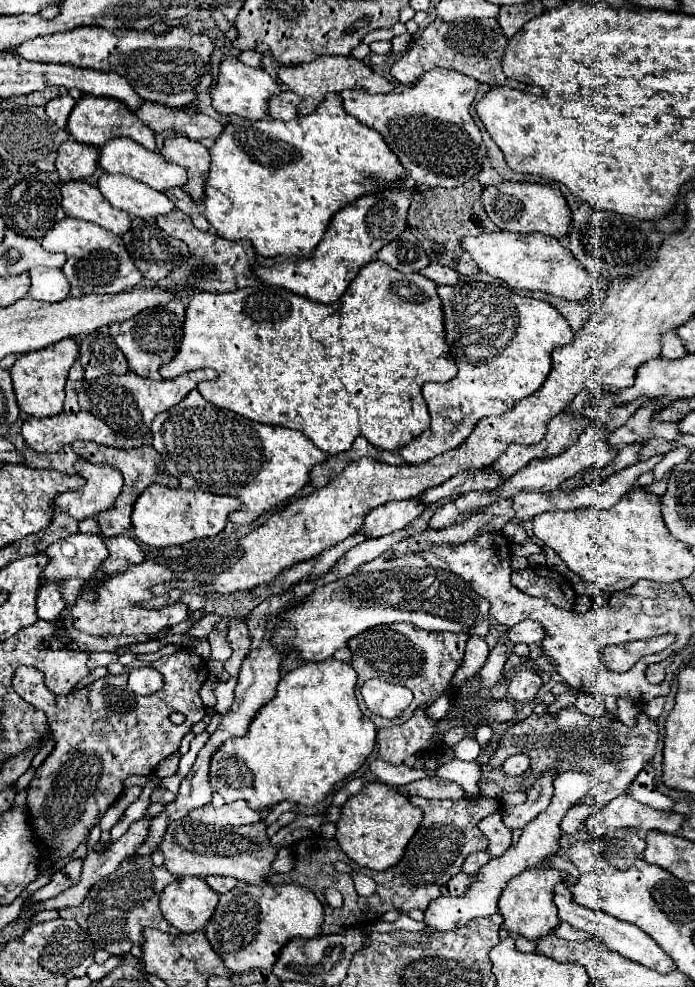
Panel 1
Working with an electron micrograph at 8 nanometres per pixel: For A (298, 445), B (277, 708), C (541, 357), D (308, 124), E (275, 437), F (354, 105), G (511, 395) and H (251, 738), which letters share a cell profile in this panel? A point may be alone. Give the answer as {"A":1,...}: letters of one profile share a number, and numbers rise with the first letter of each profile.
{"A":1,"B":2,"C":3,"D":4,"E":1,"F":5,"G":3,"H":2}

